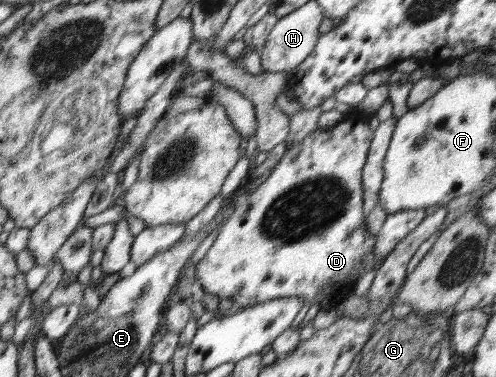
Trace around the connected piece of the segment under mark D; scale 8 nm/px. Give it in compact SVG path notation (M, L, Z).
M362 120L357 123L353 121L342 121L335 127L331 128L317 128L312 131L303 141L296 142L291 148L287 148L282 158L275 164L273 171L263 183L261 183L256 190L253 190L245 196L239 198L236 208L230 212L227 217L227 221L221 231L217 235L211 249L205 253L205 257L196 265L197 274L196 280L199 281L203 292L205 294L211 294L213 296L219 296L220 299L227 298L231 302L240 305L241 309L248 308L257 304L261 304L270 300L278 298L301 298L305 300L305 303L314 300L321 290L325 288L329 282L333 282L331 294L348 296L347 289L352 287L354 283L361 280L361 277L365 277L365 273L371 270L379 270L380 264L373 264L368 262L370 254L374 252L376 236L372 236L367 229L366 222L364 221L363 213L363 186L362 186L362 173L363 166L367 161L369 153L370 143L374 131L369 128L367 120Z

